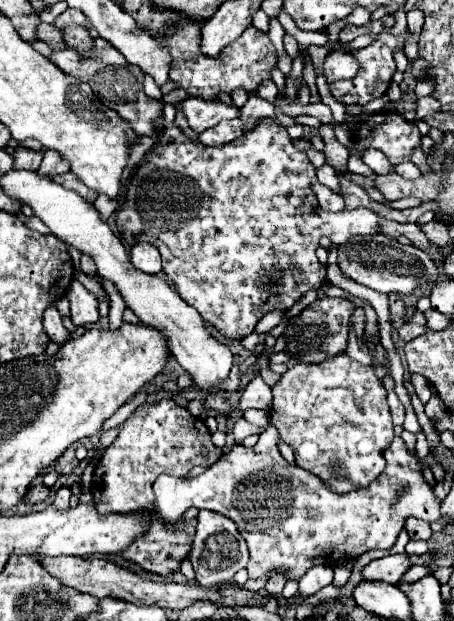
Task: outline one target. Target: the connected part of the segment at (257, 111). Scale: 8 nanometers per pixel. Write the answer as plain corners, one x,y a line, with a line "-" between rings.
258,90
248,92
248,102
246,102
240,110
242,110
240,120
248,122
250,128
252,128
252,122
256,122
256,120
260,120
260,118
274,118
274,104
262,100
262,98
258,96

